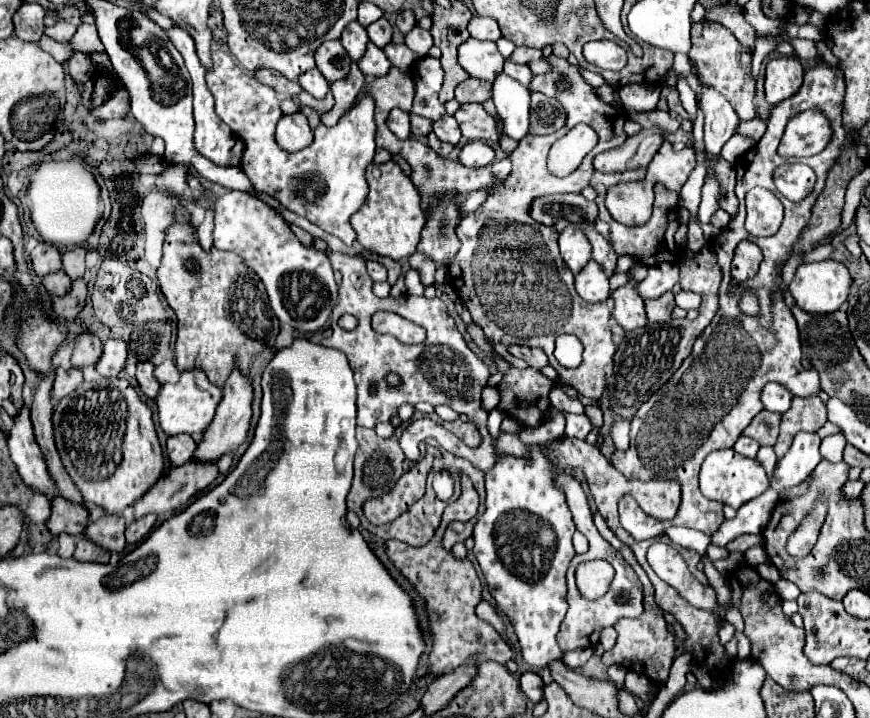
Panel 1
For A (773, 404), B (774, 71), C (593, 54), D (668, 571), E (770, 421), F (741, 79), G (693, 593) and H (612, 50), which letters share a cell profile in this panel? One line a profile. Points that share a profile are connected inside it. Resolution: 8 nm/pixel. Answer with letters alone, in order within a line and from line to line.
A
B
C H
D G
E
F

